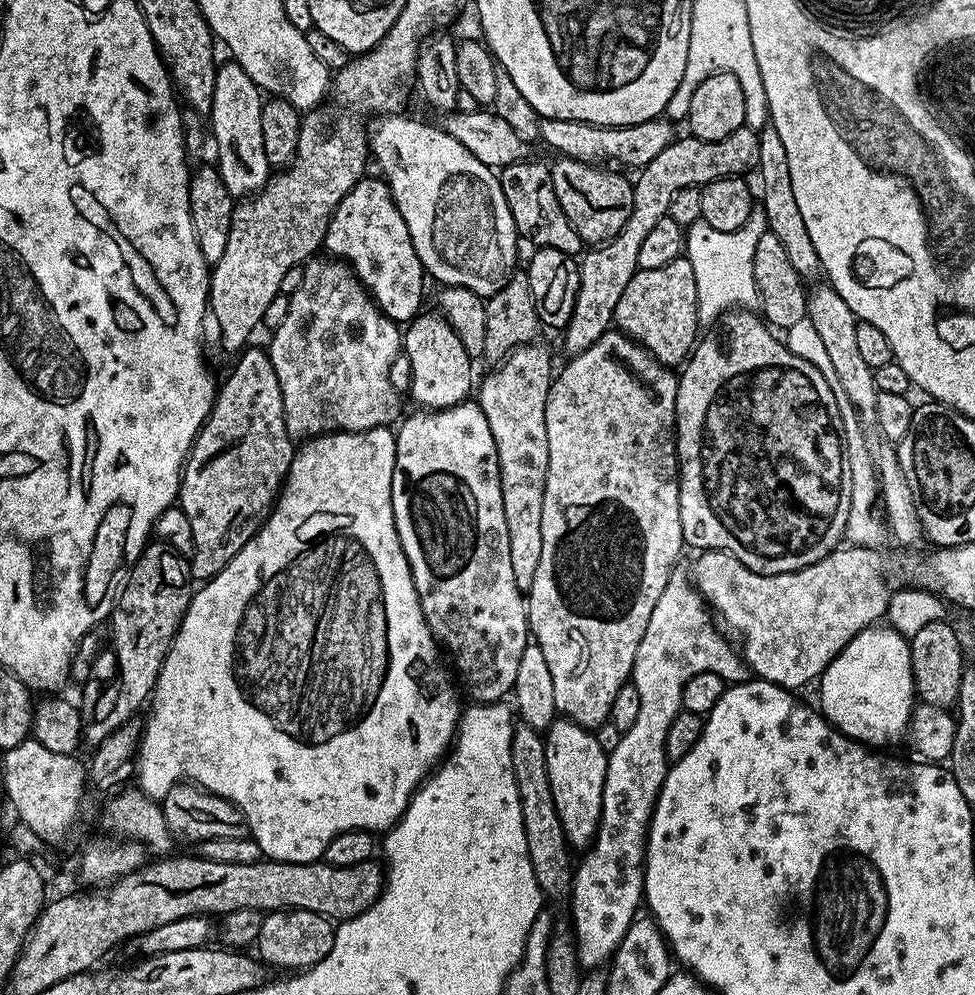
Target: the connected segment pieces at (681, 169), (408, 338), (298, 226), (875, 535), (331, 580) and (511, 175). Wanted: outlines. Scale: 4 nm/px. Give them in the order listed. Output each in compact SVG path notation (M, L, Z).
M747 126L734 130L734 134L718 142L706 142L697 136L684 134L681 140L680 137L673 139L672 144L666 146L658 158L654 158L654 162L639 169L637 176L640 177L634 180L634 210L626 226L622 226L614 239L585 251L579 261L578 298L574 302L574 314L570 314L568 327L562 332L564 348L569 357L594 346L594 342L598 342L598 338L602 338L602 334L613 327L618 298L622 298L622 290L626 290L630 278L634 278L640 268L638 250L642 247L642 241L646 234L650 234L654 222L668 215L668 207L676 192L684 187L703 186L718 178L747 177L748 172L755 173L758 169L759 141L759 131Z
M439 314L433 316L417 315L402 332L402 354L410 358L410 396L417 400L424 410L449 408L455 404L463 404L469 399L468 391L473 391L472 364L473 357L466 354L466 346L462 346L462 338L454 334L454 330Z
M356 120L300 121L298 150L287 170L269 175L267 184L251 202L240 202L232 209L230 238L226 251L211 269L208 281L210 319L204 325L203 339L217 344L224 352L236 354L249 343L252 331L264 320L268 307L281 295L282 277L290 266L298 266L313 259L321 251L324 235L330 226L334 210L350 194L359 180L365 179L370 164L370 136Z
M805 317L803 320L798 322L798 325L794 326L792 329L789 329L786 334L786 343L788 348L792 353L796 354L799 357L806 358L819 373L822 374L826 382L829 383L830 390L834 392L835 401L838 402L838 414L842 414L842 426L844 427L844 442L848 446L848 465L850 466L850 478L852 479L852 497L850 498L850 518L848 519L848 530L846 533L846 540L849 545L859 546L861 548L874 548L879 549L881 547L880 543L883 542L884 536L886 540L886 528L882 523L881 517L878 515L876 517L876 512L872 507L877 507L878 504L878 477L876 474L876 468L872 464L872 456L868 453L868 441L866 439L865 429L862 428L860 424L860 419L858 414L854 410L849 402L849 399L846 398L846 392L842 389L842 386L839 383L839 379L835 374L834 366L831 363L830 357L826 353L826 349L823 347L822 338L819 337L818 332L813 326L813 323Z
M391 427L371 428L365 432L328 432L324 436L303 441L295 449L284 487L280 489L268 519L250 538L250 542L246 542L246 546L234 554L231 562L217 576L197 587L188 601L180 629L172 639L156 679L146 708L148 721L143 721L135 752L136 780L140 783L137 785L144 795L157 802L163 801L165 794L180 781L191 782L206 792L213 792L240 809L251 839L258 842L261 853L267 859L291 864L317 863L323 857L326 846L338 834L383 834L399 820L412 801L412 793L451 749L456 738L456 726L460 722L462 703L456 697L457 685L449 669L446 664L444 669L440 661L441 649L422 614L412 571L398 538L392 509L395 469L396 433Z
M525 158L516 164L508 164L498 172L502 194L506 194L506 206L510 206L517 233L523 239L525 236L536 248L553 248L562 250L562 254L567 256L579 257L585 251L586 245L574 226L570 226L566 214L562 214L562 206L558 206L551 167L532 159Z

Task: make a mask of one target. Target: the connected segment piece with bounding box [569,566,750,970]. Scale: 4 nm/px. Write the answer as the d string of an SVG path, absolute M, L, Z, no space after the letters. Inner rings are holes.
M673 568L666 582L666 590L662 592L662 598L658 598L654 614L650 614L646 634L642 634L642 642L638 642L638 654L634 654L634 666L630 677L631 684L638 690L638 718L634 721L634 726L630 726L630 730L624 732L622 742L618 742L617 748L608 753L606 782L603 786L603 814L599 818L599 828L585 851L586 856L581 864L575 867L573 873L569 899L572 914L570 926L576 944L576 957L581 967L586 970L597 969L611 959L626 930L636 918L635 909L643 901L644 845L648 838L653 806L670 767L666 754L666 734L670 734L674 718L683 709L683 690L688 680L707 672L716 674L725 682L739 682L749 679L750 676L750 669L744 663L741 653L737 649L735 652L728 645L729 637L718 627L704 597L690 579L689 573L685 569L683 572L682 568Z

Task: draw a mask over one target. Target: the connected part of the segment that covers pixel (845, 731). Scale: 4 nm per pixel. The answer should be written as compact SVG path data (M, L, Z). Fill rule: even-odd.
M873 626L862 630L853 640L840 651L839 654L828 663L828 668L819 678L818 687L820 687L820 704L818 703L818 711L833 728L837 728L843 736L849 736L852 740L857 740L860 744L867 744L869 746L884 746L880 744L896 744L899 740L905 739L908 723L912 720L912 709L918 703L916 695L916 687L914 686L914 674L912 673L912 659L910 658L910 640L909 637L903 636L901 632L896 631L891 626Z

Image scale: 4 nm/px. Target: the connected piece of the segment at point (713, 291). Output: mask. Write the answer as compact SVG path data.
M754 210L746 222L738 230L723 232L714 230L710 222L705 220L696 220L686 228L684 246L690 266L694 266L694 278L696 279L696 289L698 290L697 312L700 313L700 324L706 326L715 325L725 312L733 310L748 310L757 303L756 283L754 282L754 246L758 246L758 238L768 231L768 223L764 217L763 211Z

